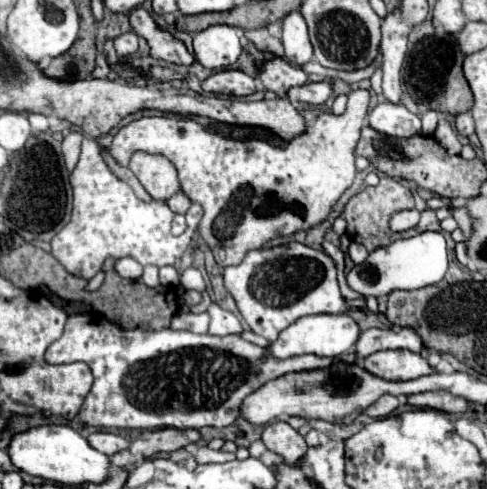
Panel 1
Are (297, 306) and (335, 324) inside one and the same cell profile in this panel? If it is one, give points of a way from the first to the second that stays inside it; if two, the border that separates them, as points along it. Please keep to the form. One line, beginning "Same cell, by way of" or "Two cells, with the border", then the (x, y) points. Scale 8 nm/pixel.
Two cells, with the border (269, 342), (275, 341), (286, 327), (289, 327), (302, 317), (345, 313)

